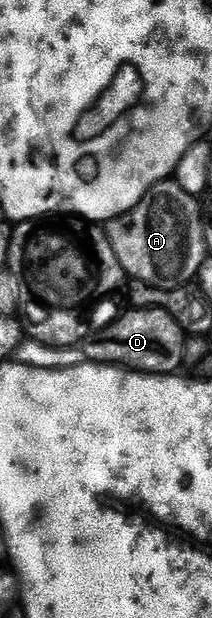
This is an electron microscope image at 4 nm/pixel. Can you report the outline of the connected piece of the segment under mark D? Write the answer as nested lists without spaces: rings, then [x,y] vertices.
[[[160,308],[127,310],[120,320],[105,325],[94,336],[95,333],[81,344],[81,349],[90,363],[126,368],[133,372],[146,372],[149,376],[170,376],[184,367],[183,327]]]

